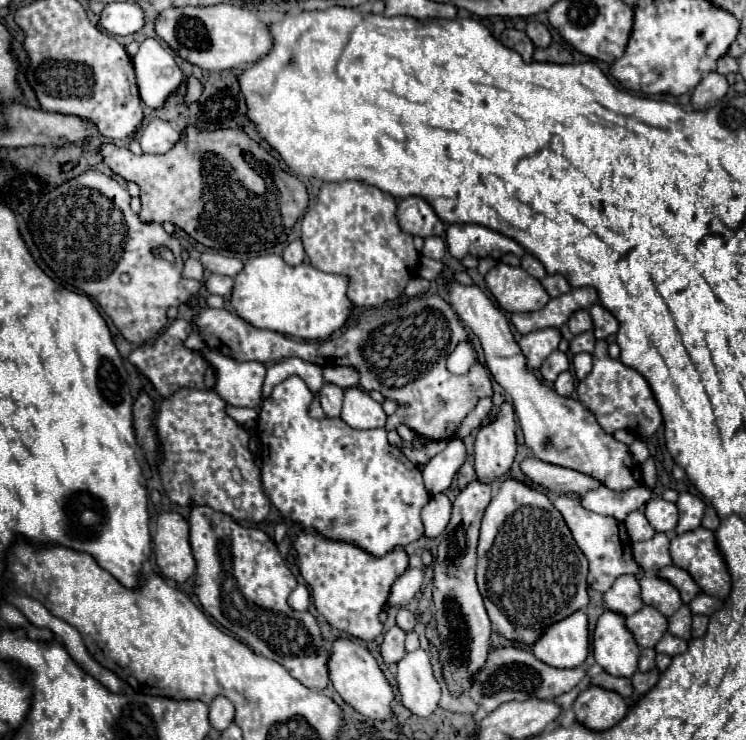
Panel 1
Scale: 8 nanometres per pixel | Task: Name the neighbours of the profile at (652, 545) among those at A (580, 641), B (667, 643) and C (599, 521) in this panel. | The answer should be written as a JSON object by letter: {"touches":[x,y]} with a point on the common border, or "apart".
{"A":"apart","B":"apart","C":{"touches":[634,557]}}

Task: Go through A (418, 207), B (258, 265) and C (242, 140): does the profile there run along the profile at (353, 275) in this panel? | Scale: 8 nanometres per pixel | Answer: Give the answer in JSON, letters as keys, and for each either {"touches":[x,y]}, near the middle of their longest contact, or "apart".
{"A":{"touches":[398,221]},"B":{"touches":[334,273]},"C":{"touches":[303,214]}}

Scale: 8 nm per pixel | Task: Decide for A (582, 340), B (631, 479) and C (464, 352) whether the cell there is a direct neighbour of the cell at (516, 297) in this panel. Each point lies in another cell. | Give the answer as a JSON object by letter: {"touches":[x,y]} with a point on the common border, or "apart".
{"A":"apart","B":{"touches":[503,310]},"C":"apart"}

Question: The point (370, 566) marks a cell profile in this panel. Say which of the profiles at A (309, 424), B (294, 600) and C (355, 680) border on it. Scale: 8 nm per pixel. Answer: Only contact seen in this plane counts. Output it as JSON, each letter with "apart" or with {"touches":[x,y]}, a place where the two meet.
{"A":{"touches":[352,544]},"B":{"touches":[309,591]},"C":{"touches":[355,639]}}

